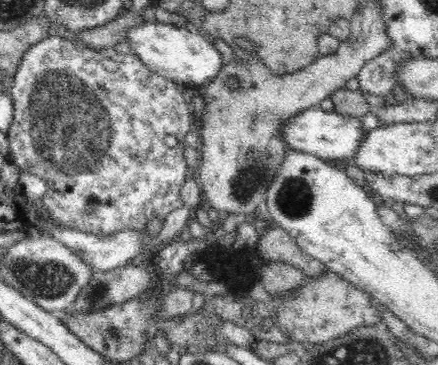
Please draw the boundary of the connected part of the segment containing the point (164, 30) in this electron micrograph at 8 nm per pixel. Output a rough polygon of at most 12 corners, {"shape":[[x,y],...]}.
{"shape":[[146,22],[126,41],[148,69],[206,87],[224,67],[212,41]]}

